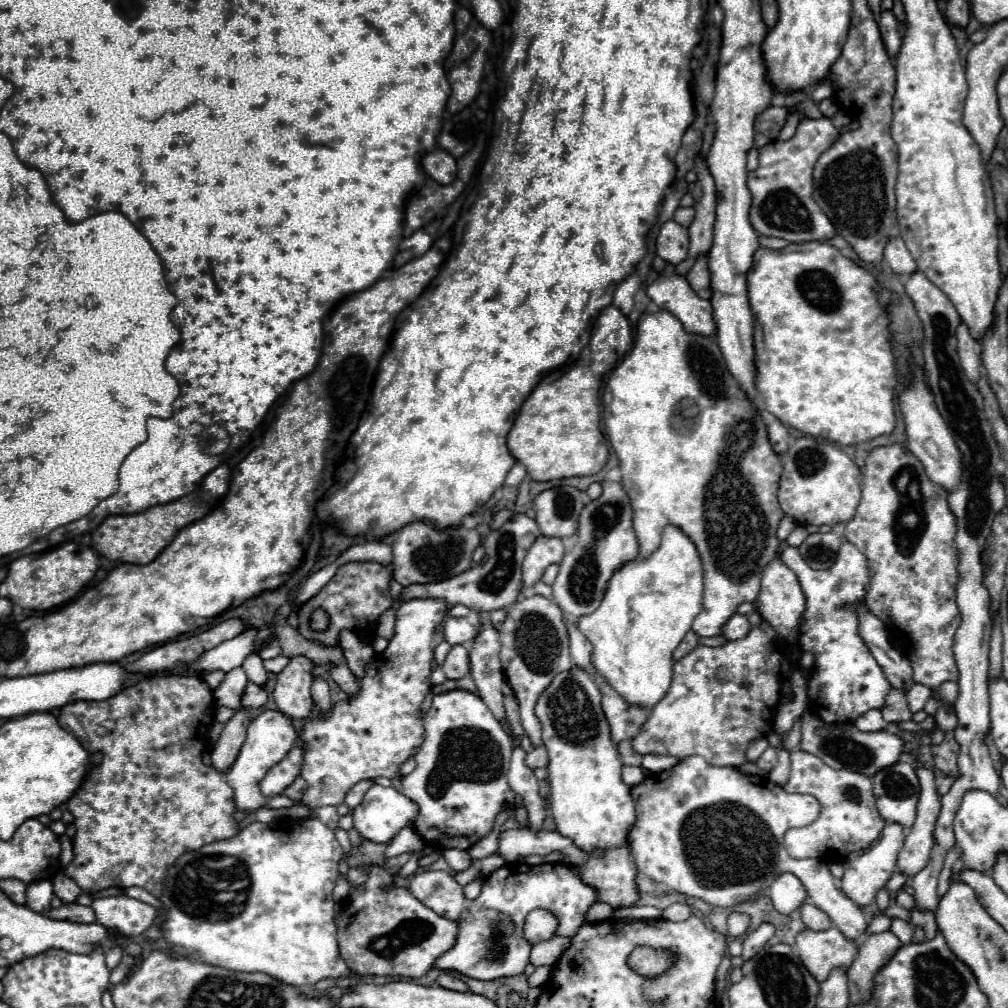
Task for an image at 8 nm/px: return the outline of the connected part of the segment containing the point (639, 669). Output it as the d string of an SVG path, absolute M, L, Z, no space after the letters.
M668 525L668 527L664 529L664 533L662 533L662 545L660 545L646 561L640 561L640 559L630 561L630 563L626 563L624 567L620 567L620 569L612 575L602 605L600 605L592 615L580 617L580 619L578 619L578 629L580 629L580 631L588 637L588 641L594 645L594 651L592 651L592 667L596 669L596 673L598 673L600 677L604 677L604 681L606 681L624 701L628 701L630 705L654 707L654 705L664 697L664 693L666 693L668 687L670 687L670 681L672 681L672 665L674 665L672 653L674 653L674 649L680 645L680 641L684 639L684 635L690 631L690 625L692 625L694 617L696 617L700 611L702 611L702 561L700 561L700 557L698 557L698 551L696 551L694 543L692 543L678 527Z

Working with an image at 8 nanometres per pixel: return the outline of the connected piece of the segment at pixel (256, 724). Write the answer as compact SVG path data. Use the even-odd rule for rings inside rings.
M266 709L250 723L248 737L246 737L242 749L240 749L240 755L234 761L234 765L230 767L230 771L226 773L226 781L234 789L234 801L236 801L238 809L252 813L252 811L256 811L260 807L266 807L266 805L274 807L274 809L298 805L292 799L270 799L270 797L264 797L260 793L260 789L258 789L258 783L264 779L264 771L268 771L278 761L282 761L296 743L298 743L298 731L294 729L292 719L286 713L278 711L278 709L274 709L274 711Z

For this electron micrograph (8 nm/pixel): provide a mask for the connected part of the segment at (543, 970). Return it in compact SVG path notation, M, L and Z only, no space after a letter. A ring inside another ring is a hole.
M536 967L536 971L528 977L528 985L530 985L530 987L540 987L540 985L544 985L544 983L548 981L550 973L552 973L552 967Z

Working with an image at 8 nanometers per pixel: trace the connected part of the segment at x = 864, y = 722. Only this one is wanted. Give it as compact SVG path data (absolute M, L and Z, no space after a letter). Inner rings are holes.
M870 709L868 713L860 715L854 725L860 729L860 731L882 731L886 727L884 719L882 719L882 713L878 709Z

